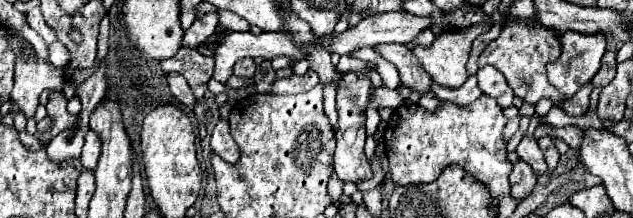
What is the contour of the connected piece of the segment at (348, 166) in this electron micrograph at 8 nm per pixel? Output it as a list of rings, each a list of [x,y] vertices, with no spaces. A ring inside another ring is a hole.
[[[345,73],[341,81],[341,89],[337,93],[337,113],[339,113],[339,127],[337,127],[337,147],[335,147],[335,173],[341,181],[353,181],[361,183],[373,177],[371,165],[363,153],[365,147],[365,107],[359,103],[365,103],[365,97],[369,97],[371,83],[359,73]]]

